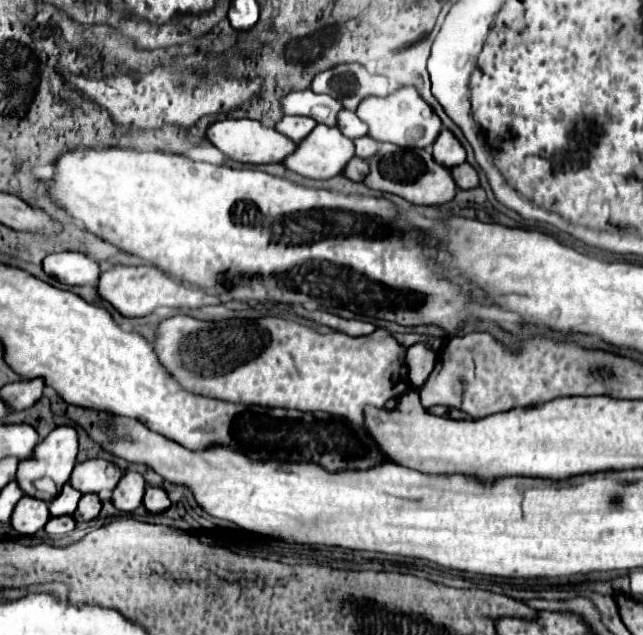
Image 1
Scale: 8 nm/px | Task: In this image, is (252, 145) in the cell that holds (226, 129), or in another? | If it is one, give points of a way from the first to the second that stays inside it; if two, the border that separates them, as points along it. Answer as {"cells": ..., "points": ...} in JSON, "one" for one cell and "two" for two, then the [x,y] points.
{"cells":"one","points":[[242,132]]}

